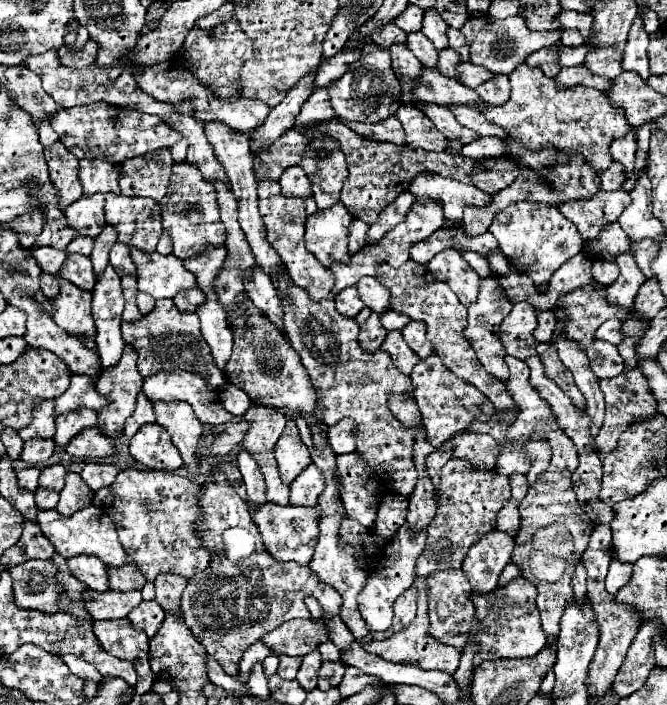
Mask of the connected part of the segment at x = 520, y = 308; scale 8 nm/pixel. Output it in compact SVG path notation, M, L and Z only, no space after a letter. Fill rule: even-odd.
M516 302L500 326L500 340L506 354L520 360L536 356L536 340L532 336L534 328L536 310L528 302Z

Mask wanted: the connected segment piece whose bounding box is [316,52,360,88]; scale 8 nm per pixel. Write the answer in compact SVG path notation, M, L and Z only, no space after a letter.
M338 52L336 56L332 56L326 64L320 66L318 74L316 74L316 88L328 86L330 80L342 78L348 70L348 66L352 62L356 62L356 58L360 58L360 52Z

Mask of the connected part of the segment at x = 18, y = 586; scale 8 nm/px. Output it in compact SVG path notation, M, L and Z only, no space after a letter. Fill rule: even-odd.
M28 560L10 568L14 580L14 598L20 608L32 608L46 614L56 614L60 584L56 582L56 566L52 560Z

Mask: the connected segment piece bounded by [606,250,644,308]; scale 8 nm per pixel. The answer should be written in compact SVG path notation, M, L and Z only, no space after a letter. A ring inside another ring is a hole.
M626 250L624 254L618 254L616 264L620 266L620 276L612 286L606 288L608 300L616 302L616 304L620 304L624 308L632 308L634 296L638 294L640 286L644 284L644 274L636 266L636 260L632 258L630 250Z

